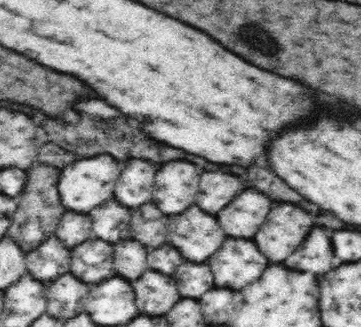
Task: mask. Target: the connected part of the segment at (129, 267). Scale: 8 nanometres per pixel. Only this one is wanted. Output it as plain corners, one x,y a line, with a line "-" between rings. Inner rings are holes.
121,240
113,244
113,248
115,248
113,268
119,276
127,280
135,280
137,276
141,276
141,272
149,270
147,248
137,240

